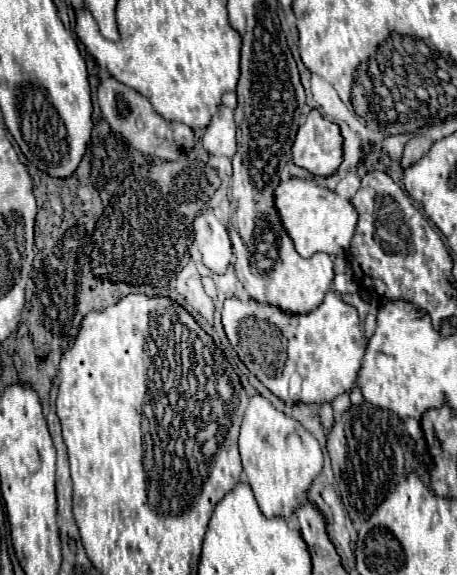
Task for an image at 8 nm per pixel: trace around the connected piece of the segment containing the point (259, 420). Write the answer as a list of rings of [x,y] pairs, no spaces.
[[[259,393],[249,399],[249,407],[241,423],[239,451],[243,473],[265,517],[289,517],[299,507],[301,499],[323,467],[323,453],[317,439],[313,439],[313,435],[309,435],[301,423],[277,411]]]

